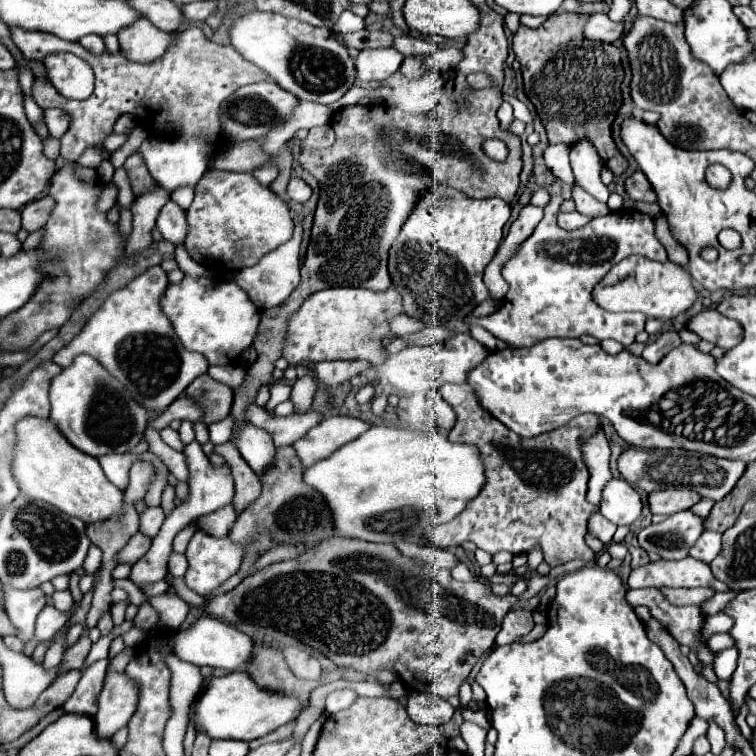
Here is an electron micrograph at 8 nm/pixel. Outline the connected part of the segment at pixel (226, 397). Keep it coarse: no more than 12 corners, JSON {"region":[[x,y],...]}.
{"region":[[208,373],[186,387],[204,407],[206,425],[226,419],[234,401],[228,385]]}

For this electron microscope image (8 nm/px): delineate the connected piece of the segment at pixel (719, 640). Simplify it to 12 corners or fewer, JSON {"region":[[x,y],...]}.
{"region":[[729,633],[715,634],[708,648],[718,652],[735,642]]}

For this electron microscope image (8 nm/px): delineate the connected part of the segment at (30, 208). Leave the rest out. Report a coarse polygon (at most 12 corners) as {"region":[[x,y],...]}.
{"region":[[44,195],[28,203],[22,215],[22,229],[42,229],[54,207],[54,199]]}

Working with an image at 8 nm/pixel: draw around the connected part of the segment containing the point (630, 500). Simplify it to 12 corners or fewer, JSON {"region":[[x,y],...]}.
{"region":[[624,479],[602,493],[602,515],[632,525],[642,515],[640,493]]}

